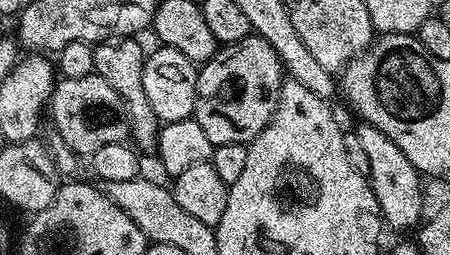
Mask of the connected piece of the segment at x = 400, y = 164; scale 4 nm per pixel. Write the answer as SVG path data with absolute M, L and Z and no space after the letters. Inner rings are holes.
M361 123L356 126L355 132L367 154L370 168L367 180L381 208L384 224L393 229L409 229L413 224L416 226L422 220L421 212L425 209L425 193L421 190L422 174L417 172L411 159L407 159L407 155L403 155L403 151L399 151L399 147L395 147L387 135L383 135L383 131Z

